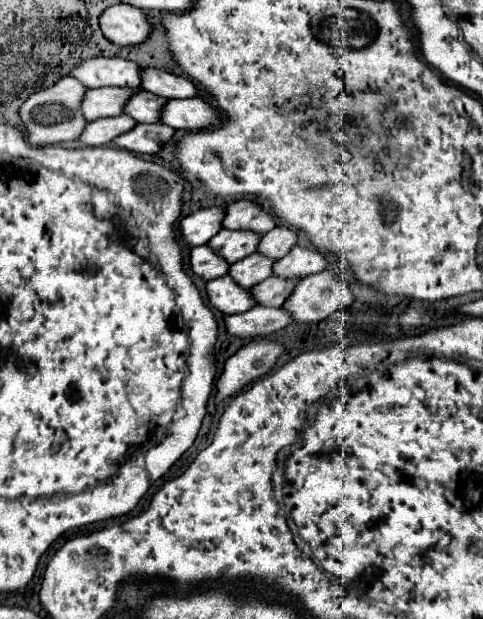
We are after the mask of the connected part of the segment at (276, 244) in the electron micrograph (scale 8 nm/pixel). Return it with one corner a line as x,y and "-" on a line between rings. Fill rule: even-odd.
283,225
283,227
275,227
263,235
257,251
271,259
281,259
293,249
295,243
297,243
297,233
291,227

